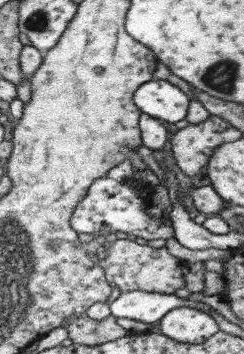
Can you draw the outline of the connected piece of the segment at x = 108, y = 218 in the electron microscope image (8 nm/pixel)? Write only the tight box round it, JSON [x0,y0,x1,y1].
[72,177,175,242]

